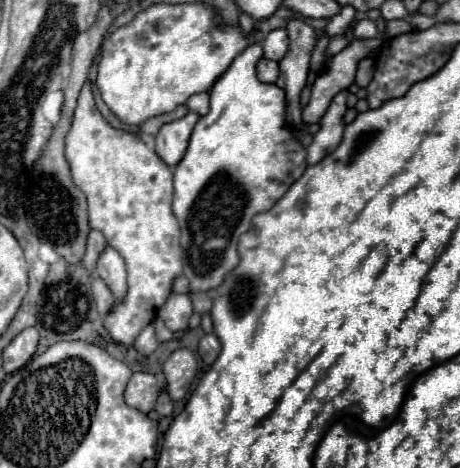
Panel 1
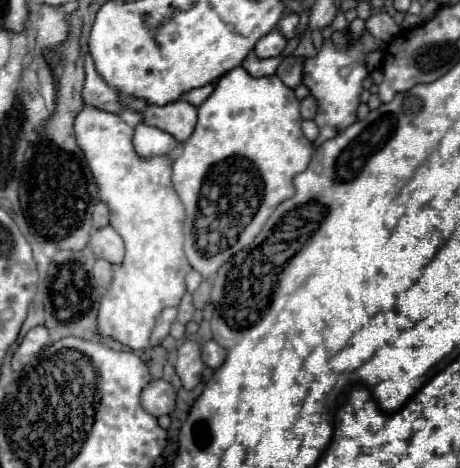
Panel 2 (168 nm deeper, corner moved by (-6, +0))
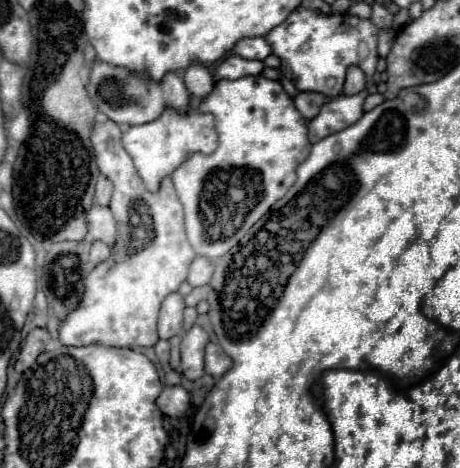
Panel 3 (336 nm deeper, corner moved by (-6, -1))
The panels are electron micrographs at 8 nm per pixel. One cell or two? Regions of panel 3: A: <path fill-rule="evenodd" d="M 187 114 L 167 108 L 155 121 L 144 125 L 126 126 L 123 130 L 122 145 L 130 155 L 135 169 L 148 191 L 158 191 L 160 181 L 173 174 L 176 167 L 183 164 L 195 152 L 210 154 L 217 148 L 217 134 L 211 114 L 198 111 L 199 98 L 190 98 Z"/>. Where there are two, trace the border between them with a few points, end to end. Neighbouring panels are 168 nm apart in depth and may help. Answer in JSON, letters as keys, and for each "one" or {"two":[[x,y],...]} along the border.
{"A":"one"}

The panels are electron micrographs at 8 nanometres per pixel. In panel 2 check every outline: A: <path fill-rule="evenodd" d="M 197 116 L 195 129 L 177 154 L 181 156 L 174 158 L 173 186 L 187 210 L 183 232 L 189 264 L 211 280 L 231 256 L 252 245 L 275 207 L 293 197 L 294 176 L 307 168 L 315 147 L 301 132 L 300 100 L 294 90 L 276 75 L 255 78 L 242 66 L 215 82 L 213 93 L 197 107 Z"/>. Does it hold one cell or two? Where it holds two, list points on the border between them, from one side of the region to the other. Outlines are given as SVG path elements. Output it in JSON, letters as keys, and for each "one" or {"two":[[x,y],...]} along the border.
{"A":"one"}

